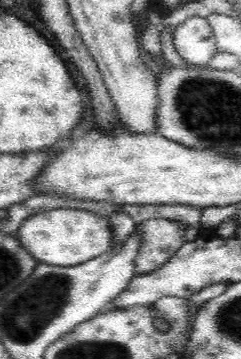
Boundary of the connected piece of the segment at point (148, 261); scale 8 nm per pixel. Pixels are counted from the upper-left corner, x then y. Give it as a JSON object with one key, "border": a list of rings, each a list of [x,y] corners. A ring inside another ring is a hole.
{"border":[[[152,218],[137,226],[140,233],[140,250],[136,254],[138,275],[160,268],[186,244],[184,233],[189,226],[174,222],[171,218]]]}

